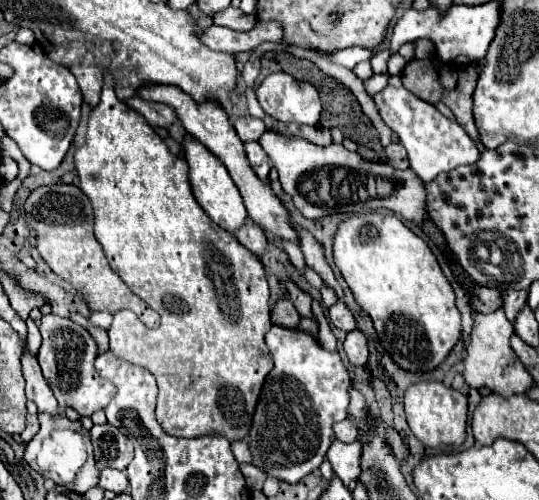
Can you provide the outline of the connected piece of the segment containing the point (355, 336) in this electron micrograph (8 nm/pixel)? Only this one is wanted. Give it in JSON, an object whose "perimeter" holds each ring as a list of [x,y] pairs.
{"perimeter":[[[352,330],[344,340],[344,352],[352,366],[364,366],[368,360],[368,344],[360,330]]]}

